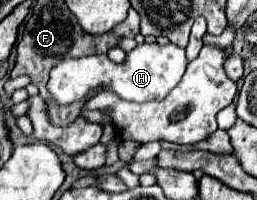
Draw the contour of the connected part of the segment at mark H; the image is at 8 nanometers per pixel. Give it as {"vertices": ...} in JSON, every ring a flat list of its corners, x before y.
{"vertices":[[139,44,135,50,127,54,125,64,115,64,105,54,63,60,51,70,51,78,47,86,51,96,59,104,71,104,75,100,81,100,97,86,105,86,107,90,115,92,117,96,129,102,151,102,151,100,163,100,163,96,167,96,171,88,179,84,179,80,185,74,185,66,187,66,185,50,175,44,167,44,167,46]]}

